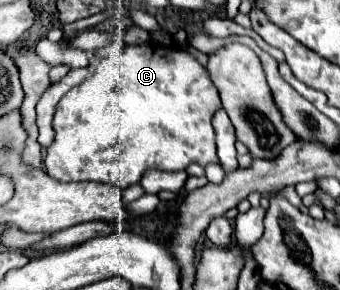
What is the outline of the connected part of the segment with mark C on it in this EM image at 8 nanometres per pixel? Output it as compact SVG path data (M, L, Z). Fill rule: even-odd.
M116 40L104 48L96 48L94 50L94 66L90 70L90 76L70 88L62 100L58 102L58 108L56 108L56 116L54 116L54 130L56 130L56 136L54 136L54 142L48 146L46 150L46 158L44 158L44 166L46 166L46 172L54 179L61 182L82 182L82 180L94 180L94 182L102 182L102 184L110 184L110 186L116 186L120 190L126 190L128 186L132 184L138 184L144 170L148 168L158 168L158 170L184 170L190 162L198 162L200 166L206 166L208 162L214 162L216 160L216 142L214 142L214 128L210 124L212 120L212 112L220 106L220 100L218 100L218 90L210 84L210 78L206 76L204 68L200 66L200 62L196 62L190 54L184 52L184 46L176 46L176 48L170 48L170 46L160 46L160 44L126 44L122 40Z

